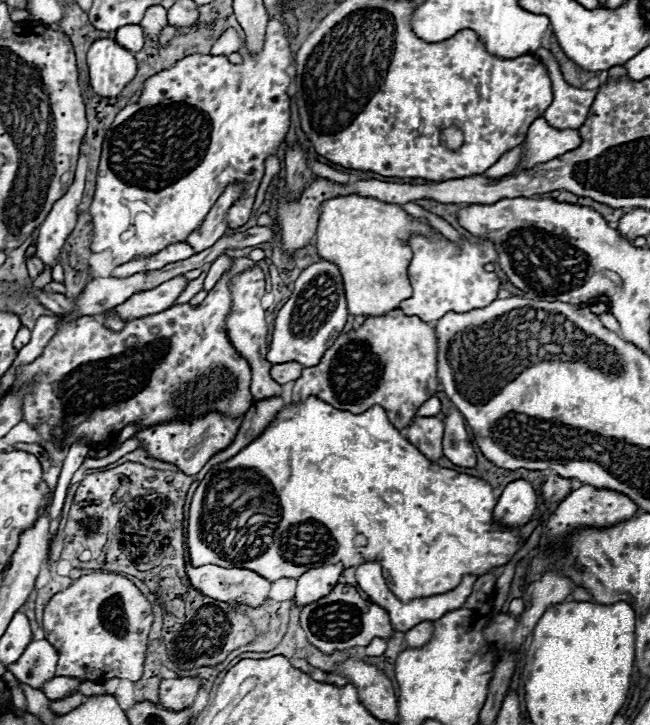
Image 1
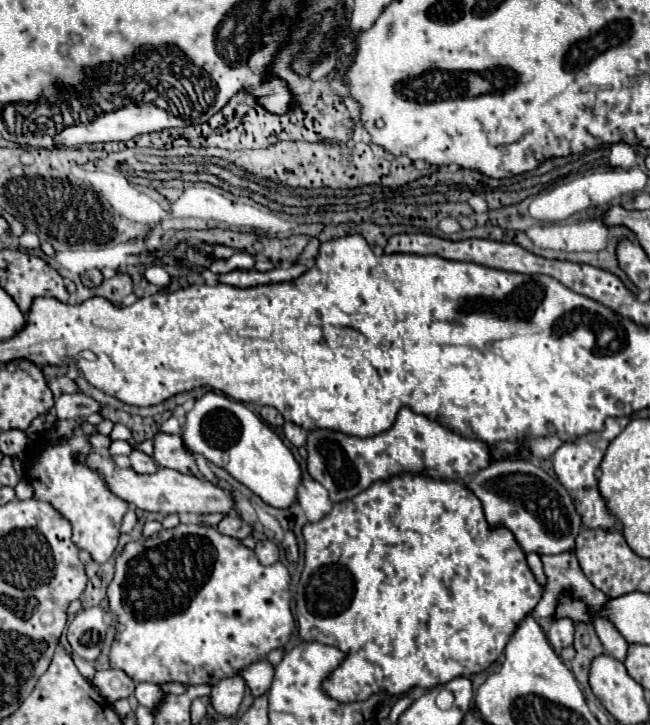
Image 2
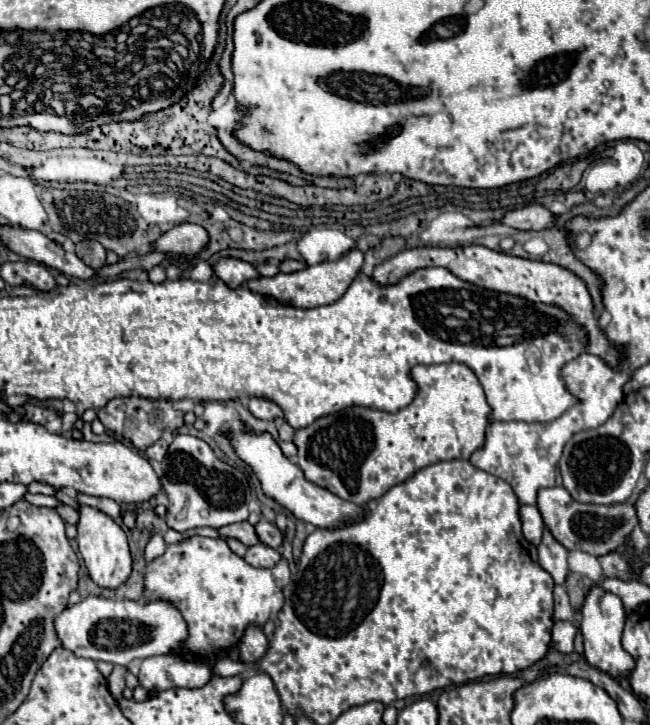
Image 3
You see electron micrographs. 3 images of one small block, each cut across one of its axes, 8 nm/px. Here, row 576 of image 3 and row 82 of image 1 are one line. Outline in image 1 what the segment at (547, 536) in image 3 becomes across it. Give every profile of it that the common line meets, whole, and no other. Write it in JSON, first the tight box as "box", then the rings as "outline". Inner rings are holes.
{"box":[534,48,598,128],"outline":[[[540,48],[534,54],[540,56],[540,60],[546,64],[548,74],[552,78],[554,100],[544,112],[546,122],[552,124],[554,128],[580,128],[588,118],[590,106],[598,90],[578,90],[566,84],[558,68],[558,62],[552,58],[552,54],[546,48]]]}

